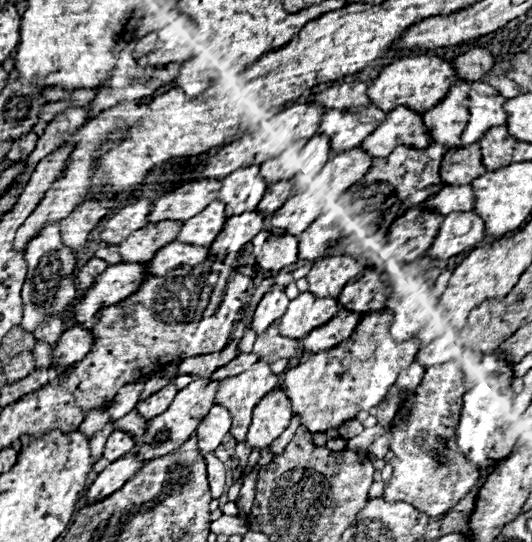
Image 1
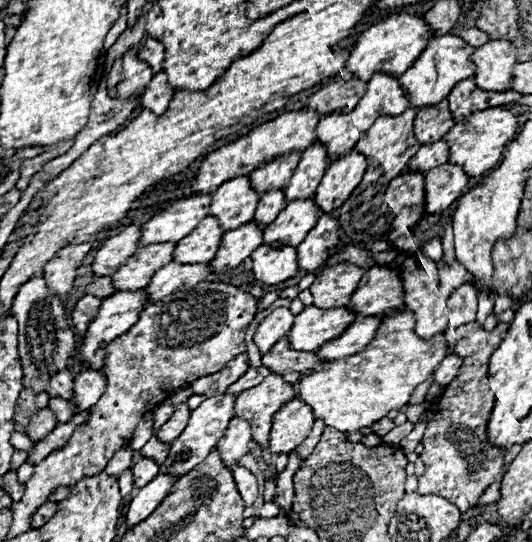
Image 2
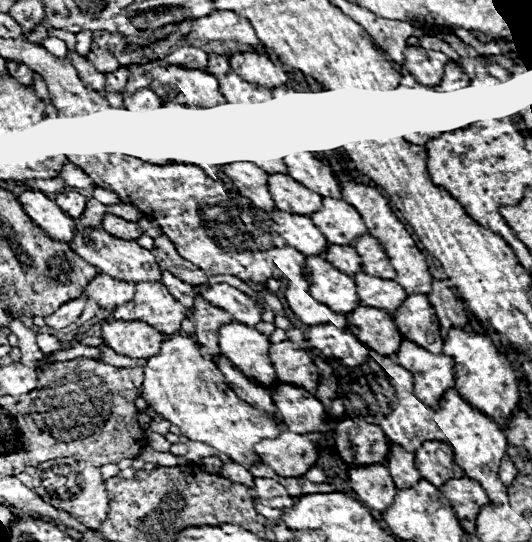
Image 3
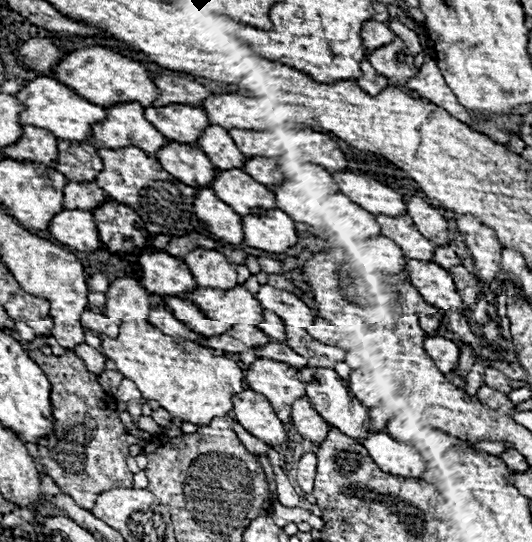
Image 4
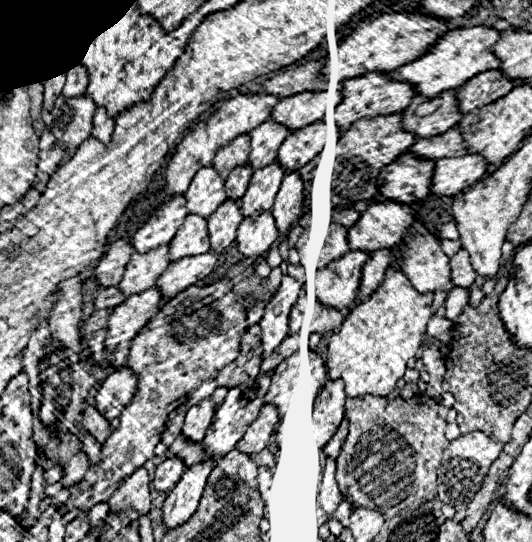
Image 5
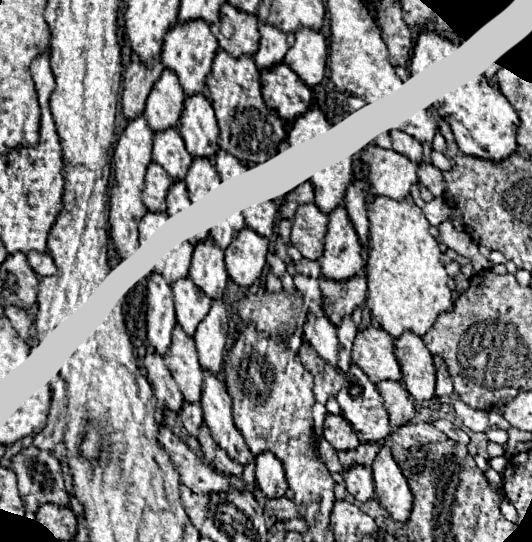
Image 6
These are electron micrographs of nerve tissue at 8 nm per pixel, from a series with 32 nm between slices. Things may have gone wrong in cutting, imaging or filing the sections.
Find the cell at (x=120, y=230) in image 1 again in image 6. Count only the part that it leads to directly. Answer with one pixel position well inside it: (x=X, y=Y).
(x=166, y=388)

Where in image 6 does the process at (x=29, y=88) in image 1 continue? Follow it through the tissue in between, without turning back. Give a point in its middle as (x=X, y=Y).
(x=40, y=478)

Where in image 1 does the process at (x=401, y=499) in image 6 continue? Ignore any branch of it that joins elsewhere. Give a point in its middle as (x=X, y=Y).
(x=112, y=479)

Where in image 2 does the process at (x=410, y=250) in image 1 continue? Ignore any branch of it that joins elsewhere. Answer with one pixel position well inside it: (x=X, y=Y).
(x=404, y=203)

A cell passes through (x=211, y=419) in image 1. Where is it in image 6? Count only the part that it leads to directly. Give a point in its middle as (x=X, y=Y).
(x=401, y=408)

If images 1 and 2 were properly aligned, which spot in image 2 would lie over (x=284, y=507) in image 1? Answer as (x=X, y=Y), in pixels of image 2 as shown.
(x=326, y=502)

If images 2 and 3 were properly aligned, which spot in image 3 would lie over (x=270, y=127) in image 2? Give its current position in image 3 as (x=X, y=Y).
(x=408, y=244)

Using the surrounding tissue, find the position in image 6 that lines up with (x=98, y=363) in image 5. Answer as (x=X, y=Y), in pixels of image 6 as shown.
(x=241, y=476)

